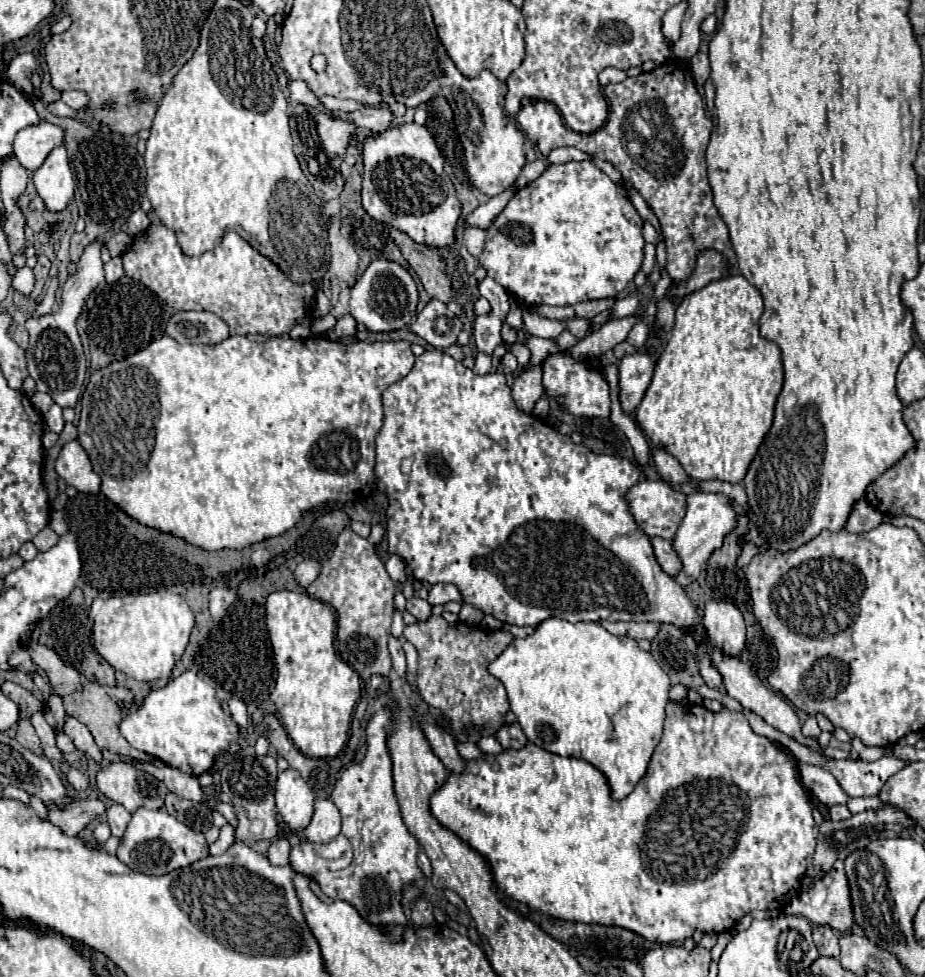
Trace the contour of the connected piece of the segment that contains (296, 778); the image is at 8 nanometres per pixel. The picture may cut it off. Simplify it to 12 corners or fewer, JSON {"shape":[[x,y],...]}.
{"shape":[[297,770],[279,774],[275,802],[289,828],[311,822],[315,796]]}

